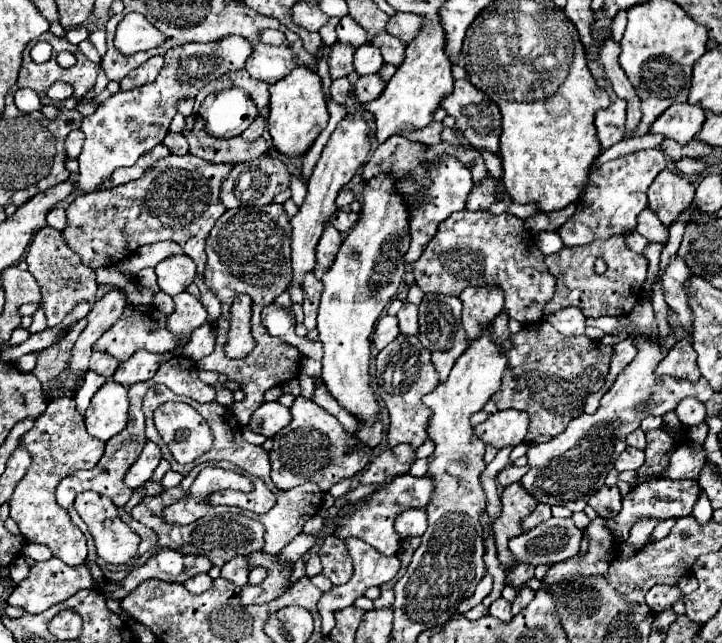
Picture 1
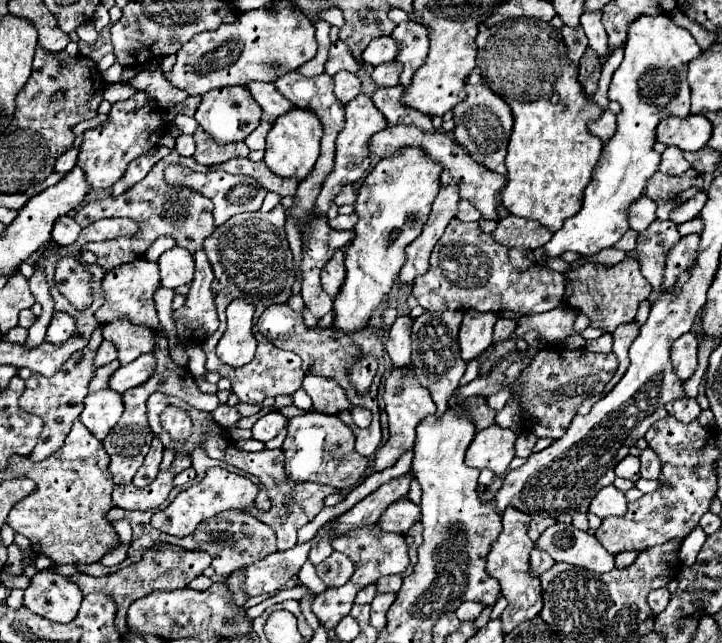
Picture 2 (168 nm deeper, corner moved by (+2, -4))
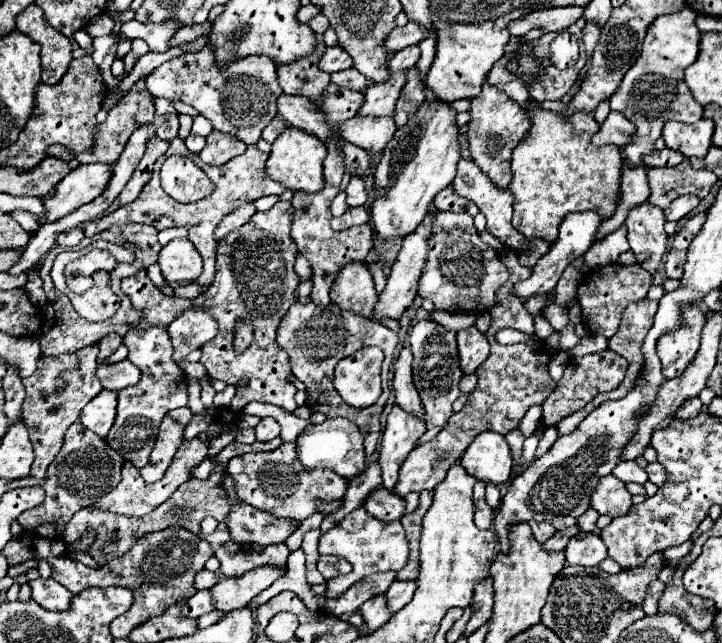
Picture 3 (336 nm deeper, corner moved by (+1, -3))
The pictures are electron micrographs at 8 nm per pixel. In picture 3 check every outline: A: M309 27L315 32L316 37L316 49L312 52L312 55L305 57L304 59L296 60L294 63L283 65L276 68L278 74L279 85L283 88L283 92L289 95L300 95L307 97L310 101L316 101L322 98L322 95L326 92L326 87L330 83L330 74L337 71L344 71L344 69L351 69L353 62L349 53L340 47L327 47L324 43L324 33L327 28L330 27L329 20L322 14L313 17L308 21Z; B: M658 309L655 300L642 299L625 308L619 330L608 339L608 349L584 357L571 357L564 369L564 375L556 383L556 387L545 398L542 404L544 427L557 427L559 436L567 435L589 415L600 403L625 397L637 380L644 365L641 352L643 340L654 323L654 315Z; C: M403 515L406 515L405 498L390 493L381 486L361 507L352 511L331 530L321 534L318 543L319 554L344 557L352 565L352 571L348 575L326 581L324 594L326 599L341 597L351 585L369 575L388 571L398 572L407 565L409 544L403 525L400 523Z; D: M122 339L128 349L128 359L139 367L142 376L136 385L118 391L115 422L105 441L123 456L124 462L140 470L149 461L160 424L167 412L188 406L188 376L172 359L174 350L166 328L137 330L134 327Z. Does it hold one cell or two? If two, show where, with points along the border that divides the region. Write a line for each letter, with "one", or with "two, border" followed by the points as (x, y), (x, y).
A: two, border (326, 48), (317, 64), (329, 74)
B: two, border (608, 348), (626, 360), (622, 380), (613, 390), (597, 393), (556, 426)
C: two, border (361, 506), (384, 522), (390, 522), (395, 519), (399, 520)
D: one

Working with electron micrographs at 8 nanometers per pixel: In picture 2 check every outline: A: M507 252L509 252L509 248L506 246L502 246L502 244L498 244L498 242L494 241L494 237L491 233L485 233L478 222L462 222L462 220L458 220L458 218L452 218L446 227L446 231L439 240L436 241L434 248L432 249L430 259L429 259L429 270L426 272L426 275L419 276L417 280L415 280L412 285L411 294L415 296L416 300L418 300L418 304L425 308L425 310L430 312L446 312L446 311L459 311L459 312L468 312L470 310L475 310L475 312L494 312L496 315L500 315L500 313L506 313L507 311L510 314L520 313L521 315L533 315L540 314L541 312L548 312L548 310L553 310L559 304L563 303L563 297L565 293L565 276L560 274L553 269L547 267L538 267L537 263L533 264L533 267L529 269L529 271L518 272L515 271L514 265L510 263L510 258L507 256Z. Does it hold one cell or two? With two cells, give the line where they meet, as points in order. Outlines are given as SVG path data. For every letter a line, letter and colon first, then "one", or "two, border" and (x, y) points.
A: one

